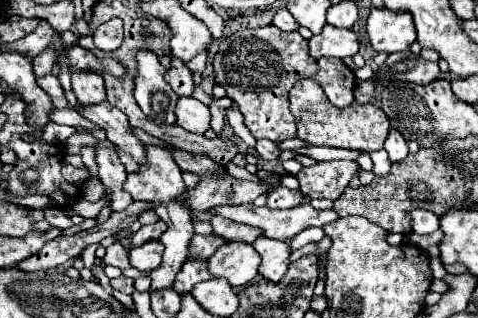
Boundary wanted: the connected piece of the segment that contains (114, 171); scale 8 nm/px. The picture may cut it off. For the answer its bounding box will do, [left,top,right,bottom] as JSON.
[95,148,133,210]

